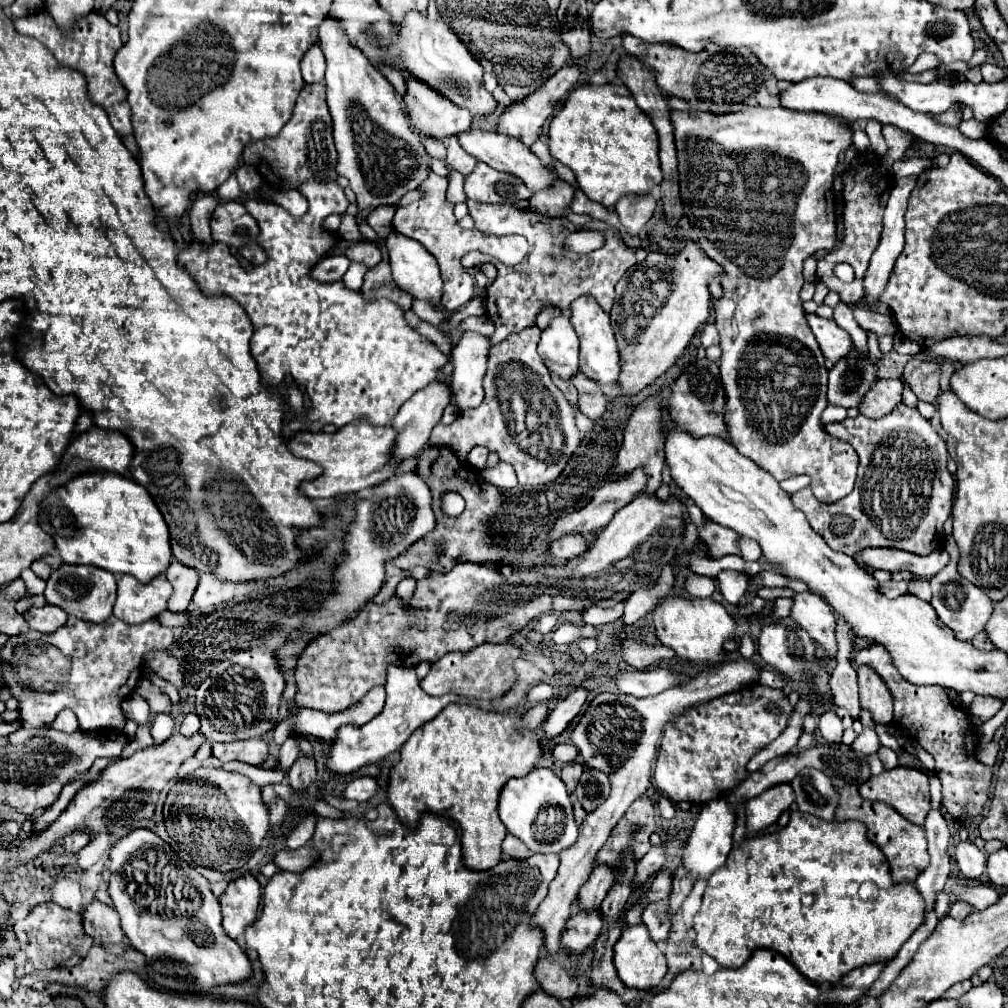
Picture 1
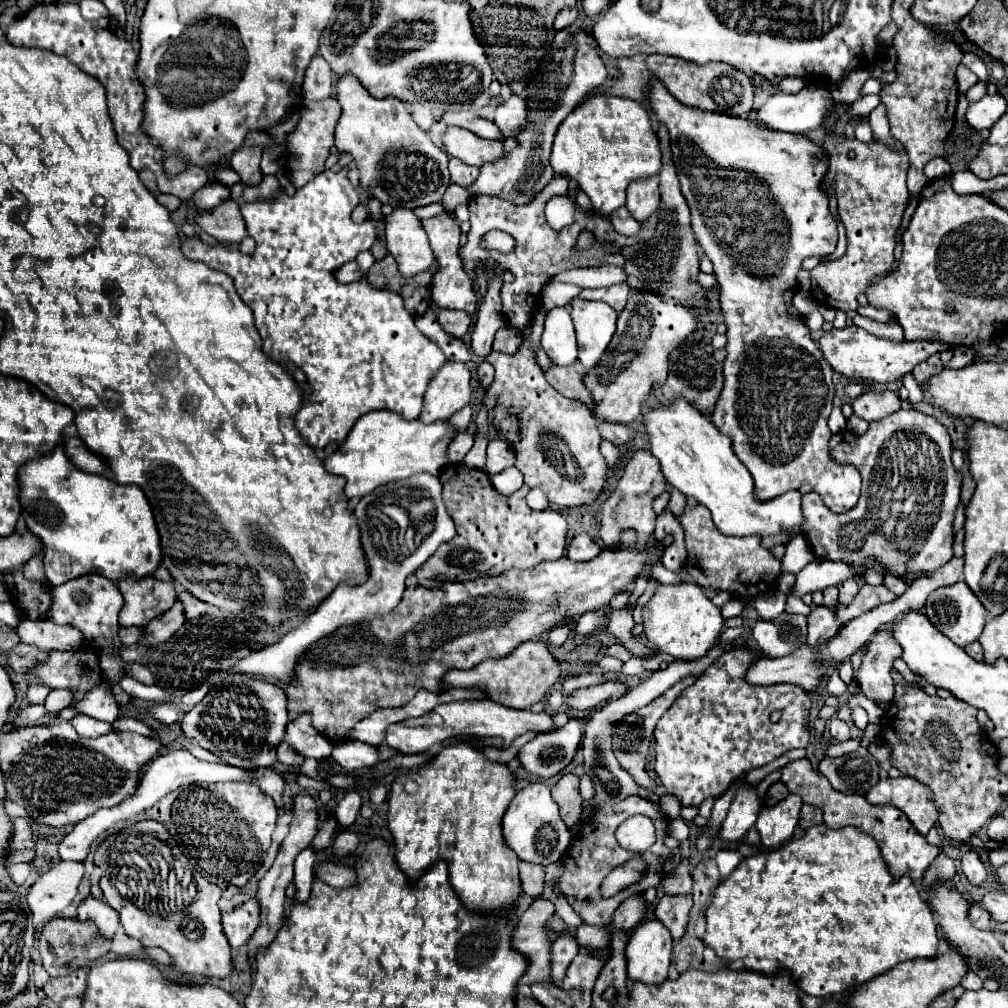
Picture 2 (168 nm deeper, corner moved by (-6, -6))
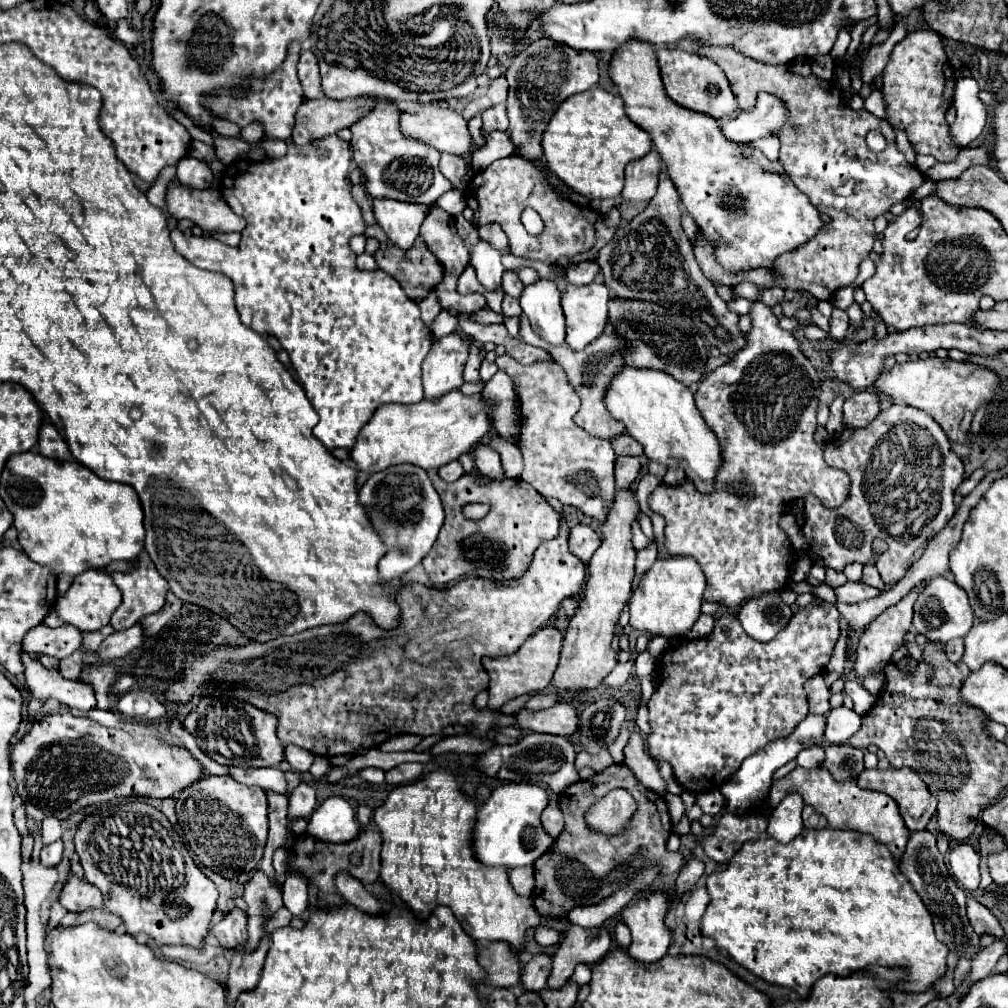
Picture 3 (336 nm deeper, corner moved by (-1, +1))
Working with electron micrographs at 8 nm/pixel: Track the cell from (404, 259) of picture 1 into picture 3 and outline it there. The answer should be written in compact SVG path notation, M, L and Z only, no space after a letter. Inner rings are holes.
M374 200L374 216L380 228L386 232L388 240L402 250L412 248L426 214L426 206L398 200Z

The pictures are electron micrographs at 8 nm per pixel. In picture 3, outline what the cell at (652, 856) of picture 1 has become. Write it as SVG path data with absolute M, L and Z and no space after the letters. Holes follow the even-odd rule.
M546 916L542 918L542 926L554 928L562 934L562 944L554 954L548 988L560 988L572 976L576 964L584 962L592 966L610 952L612 938L606 926L582 928L568 922L566 918L546 920Z

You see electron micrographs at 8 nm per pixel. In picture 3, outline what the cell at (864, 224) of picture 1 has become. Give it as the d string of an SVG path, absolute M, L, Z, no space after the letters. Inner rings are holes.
M702 46L702 54L708 56L710 60L714 60L724 72L726 72L726 78L730 82L730 88L732 92L736 94L738 98L738 104L740 104L740 110L748 110L754 106L756 102L756 96L758 92L770 92L774 96L780 96L786 104L788 104L788 110L790 110L790 122L784 124L776 136L780 138L780 162L786 170L786 174L792 178L792 182L810 198L810 202L822 212L822 214L828 214L830 216L830 222L820 230L820 234L816 238L812 238L810 242L806 242L804 246L800 246L798 250L794 252L788 252L788 254L782 254L774 268L772 270L750 270L750 272L744 272L744 274L730 274L726 272L716 260L714 260L714 248L712 244L702 236L698 234L698 242L694 244L694 254L696 254L696 260L702 268L702 272L706 274L706 278L718 282L720 286L716 288L720 298L722 300L730 300L734 298L734 292L730 290L730 286L738 284L738 282L754 282L762 288L770 288L772 286L772 280L776 274L780 274L784 280L780 282L780 288L794 288L794 290L800 290L800 292L812 292L818 300L830 300L838 290L842 288L848 288L854 284L856 276L858 276L858 266L864 258L870 256L870 252L874 250L874 242L876 242L876 230L874 230L874 220L878 216L884 216L892 204L904 200L914 188L918 188L922 182L924 182L924 176L920 170L916 170L914 166L910 166L904 158L904 154L894 146L894 128L890 126L888 120L882 120L874 114L870 114L868 110L852 110L846 106L844 102L844 92L840 90L838 84L830 84L812 76L812 78L802 78L802 76L796 76L792 72L788 72L784 66L766 66L758 60L750 60L746 58L744 54L732 50L732 48L718 48L718 46ZM870 130L878 130L886 136L888 140L888 148L880 154L874 154L868 150L866 146L866 134Z

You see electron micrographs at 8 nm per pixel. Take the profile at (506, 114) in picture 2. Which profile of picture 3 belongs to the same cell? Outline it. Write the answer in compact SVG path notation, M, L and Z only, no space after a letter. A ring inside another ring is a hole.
M496 104L490 106L486 112L482 112L482 130L492 132L492 130L506 130L506 128L508 128L506 104Z

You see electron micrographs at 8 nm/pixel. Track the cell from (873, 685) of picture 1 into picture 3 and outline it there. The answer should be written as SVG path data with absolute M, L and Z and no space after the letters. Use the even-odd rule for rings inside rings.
M922 586L914 588L914 592L906 594L904 600L900 600L900 602L894 604L892 608L884 610L884 612L878 616L878 620L874 620L874 622L864 630L864 634L860 636L858 648L856 648L856 652L854 652L854 668L852 668L854 674L856 674L860 680L864 680L864 678L870 676L870 674L880 674L880 672L884 672L886 664L890 664L892 654L902 646L904 636L910 632L910 626L912 626L912 606L914 606L914 602L916 602L920 590L922 590Z

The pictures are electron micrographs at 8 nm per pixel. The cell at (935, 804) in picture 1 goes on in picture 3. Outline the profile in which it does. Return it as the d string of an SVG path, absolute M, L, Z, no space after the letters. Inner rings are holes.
M930 830L922 832L912 832L906 852L900 860L900 872L910 880L912 888L918 892L922 902L926 904L928 912L932 914L934 920L934 930L936 938L948 946L948 950L956 952L960 958L974 960L978 952L984 950L980 936L972 930L968 918L966 918L966 894L964 890L956 884L956 880L950 876L942 854L938 852L936 846L936 836Z

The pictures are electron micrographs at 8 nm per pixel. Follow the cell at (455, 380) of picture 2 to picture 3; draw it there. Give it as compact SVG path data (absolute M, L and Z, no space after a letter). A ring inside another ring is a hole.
M448 334L444 338L436 338L430 354L422 362L422 382L424 382L424 398L438 400L446 392L460 390L464 384L462 370L468 358L468 348L462 342L460 334Z

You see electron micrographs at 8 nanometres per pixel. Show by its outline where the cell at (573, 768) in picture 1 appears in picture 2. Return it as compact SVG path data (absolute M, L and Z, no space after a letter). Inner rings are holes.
M573 773L561 777L561 781L551 789L551 795L553 801L559 805L561 819L571 829L581 819L583 813L583 799L579 795L579 777Z

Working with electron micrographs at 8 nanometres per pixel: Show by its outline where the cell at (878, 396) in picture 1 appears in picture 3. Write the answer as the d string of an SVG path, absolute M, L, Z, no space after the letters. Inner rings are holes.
M872 390L854 392L844 402L844 422L850 428L862 428L870 424L880 412L880 396Z

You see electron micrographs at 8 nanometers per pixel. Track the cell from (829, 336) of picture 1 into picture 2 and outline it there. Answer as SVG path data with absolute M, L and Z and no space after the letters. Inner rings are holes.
M855 325L823 333L823 337L819 339L819 345L821 345L821 351L825 355L825 361L837 373L841 373L849 379L859 379L859 381L867 381L867 383L897 381L905 373L913 371L913 367L919 365L921 361L929 359L935 353L941 353L941 351L947 351L947 349L953 347L951 343L943 343L941 339L895 343L895 341L889 341L889 339L875 337L875 335L871 335L865 329L859 329Z

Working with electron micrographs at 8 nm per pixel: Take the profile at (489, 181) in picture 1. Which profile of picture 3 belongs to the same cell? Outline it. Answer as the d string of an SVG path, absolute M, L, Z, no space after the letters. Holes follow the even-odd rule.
M536 40L526 44L526 48L510 62L506 70L506 80L510 84L508 92L508 116L510 126L506 134L510 136L518 156L540 160L542 158L542 136L558 106L572 94L586 92L598 82L598 58L594 52L574 52L566 44L556 44L556 40Z

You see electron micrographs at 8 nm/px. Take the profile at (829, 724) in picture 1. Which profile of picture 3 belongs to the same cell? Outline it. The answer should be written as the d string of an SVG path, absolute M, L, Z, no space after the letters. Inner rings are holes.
M840 706L840 708L832 708L826 714L826 740L828 744L842 744L848 742L860 728L862 724L862 716L856 714L854 710Z

